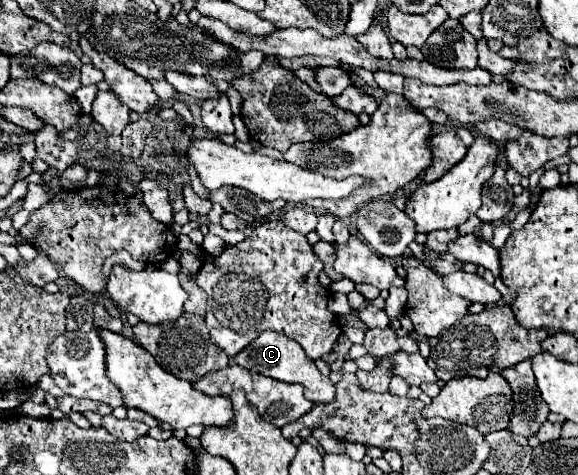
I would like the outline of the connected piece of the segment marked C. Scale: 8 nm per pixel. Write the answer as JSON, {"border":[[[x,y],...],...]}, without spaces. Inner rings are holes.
{"border":[[[264,331],[260,333],[250,345],[246,345],[234,359],[236,365],[250,369],[254,373],[284,381],[284,383],[298,383],[304,387],[304,397],[314,401],[314,403],[330,403],[336,395],[336,389],[332,385],[332,381],[328,377],[324,377],[314,361],[304,353],[304,349],[290,337],[282,335],[282,333],[274,333],[274,331]]]}

